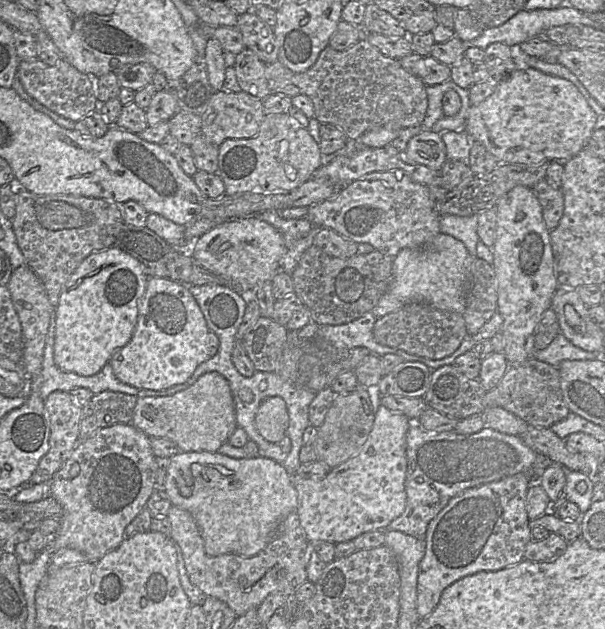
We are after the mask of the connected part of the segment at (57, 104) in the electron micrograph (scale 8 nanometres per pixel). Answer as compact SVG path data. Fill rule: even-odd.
M60 59L53 66L39 60L21 60L17 69L17 77L32 98L66 119L78 122L90 113L99 110L96 81L78 71L65 59Z

